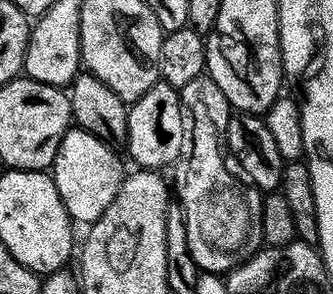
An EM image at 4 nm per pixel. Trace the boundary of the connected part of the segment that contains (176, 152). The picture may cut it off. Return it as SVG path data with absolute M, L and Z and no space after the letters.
M163 81L154 84L139 101L129 106L126 149L143 170L163 170L173 166L184 149L182 145L182 117L177 88Z

